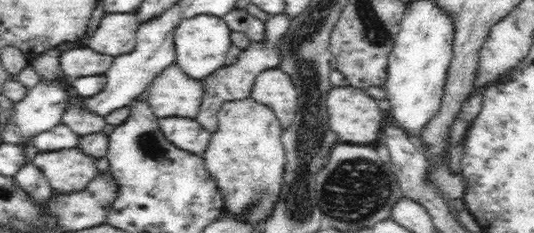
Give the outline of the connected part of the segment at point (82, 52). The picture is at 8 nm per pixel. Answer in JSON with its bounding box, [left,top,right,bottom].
[60,46,114,79]

